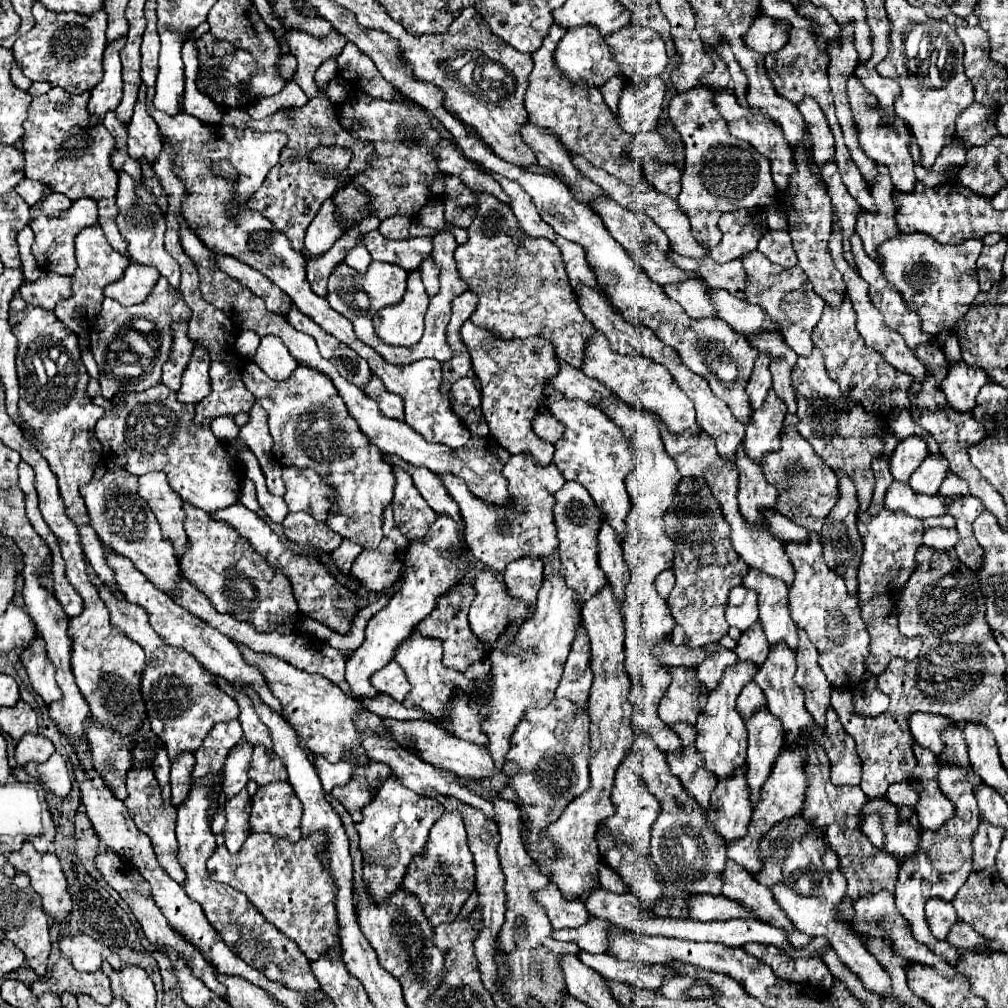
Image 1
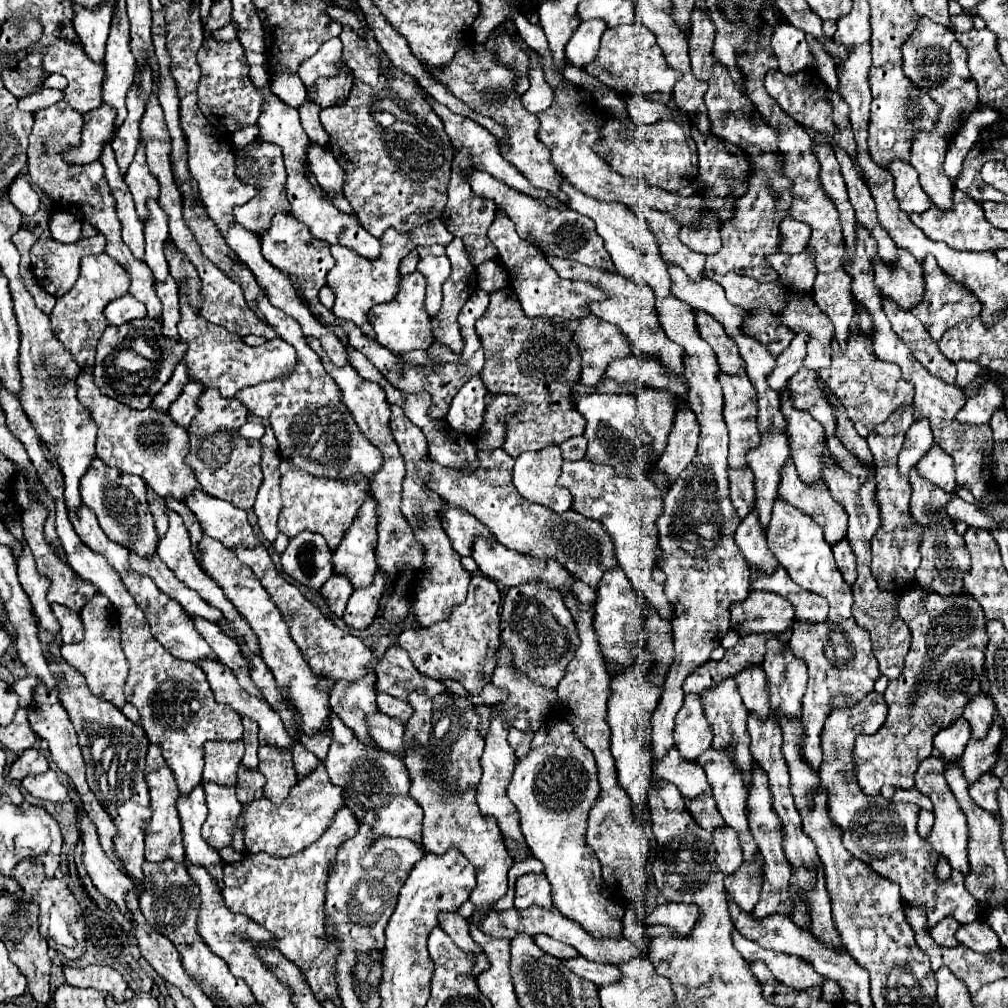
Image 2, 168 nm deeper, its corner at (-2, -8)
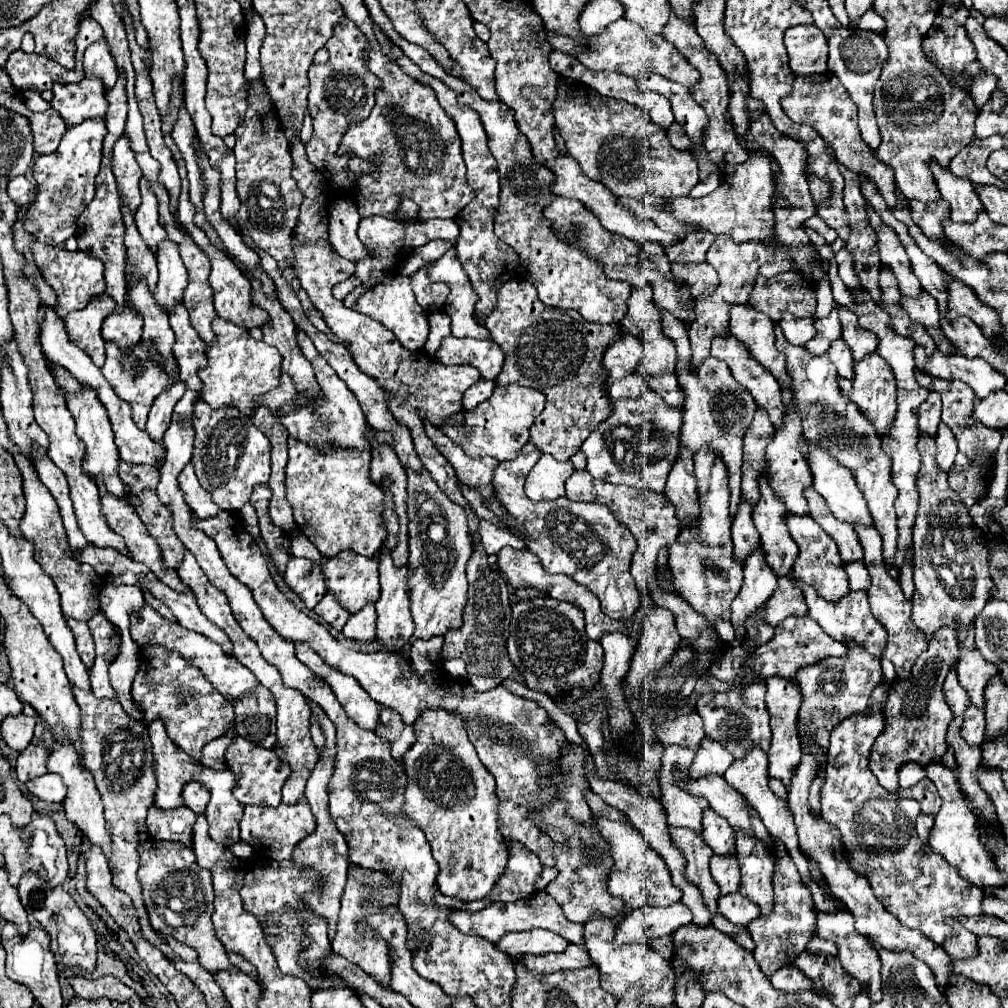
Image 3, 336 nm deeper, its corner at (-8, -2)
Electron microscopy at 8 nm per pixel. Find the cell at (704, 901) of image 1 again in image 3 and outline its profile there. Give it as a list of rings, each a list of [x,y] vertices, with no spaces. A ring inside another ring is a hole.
[[[674,903],[670,907],[650,907],[644,905],[634,909],[618,923],[618,933],[614,933],[614,943],[644,943],[664,935],[672,935],[678,927],[688,925],[692,913],[682,905]]]

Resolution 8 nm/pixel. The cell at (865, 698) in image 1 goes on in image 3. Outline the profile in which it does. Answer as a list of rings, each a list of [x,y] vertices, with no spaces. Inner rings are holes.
[[[876,705],[872,707],[868,715],[850,715],[850,719],[844,719],[834,727],[830,735],[830,747],[828,747],[828,767],[826,767],[826,783],[822,787],[822,819],[836,827],[840,831],[842,839],[842,853],[846,859],[850,859],[850,869],[860,871],[870,881],[874,895],[880,899],[886,911],[890,911],[900,923],[904,923],[910,929],[922,931],[928,939],[942,945],[946,937],[954,935],[954,929],[944,925],[946,917],[968,917],[968,915],[980,915],[980,903],[984,897],[984,891],[974,887],[972,883],[964,881],[958,875],[958,869],[952,867],[942,855],[936,855],[930,851],[930,847],[918,839],[916,835],[916,817],[920,815],[920,803],[914,799],[902,799],[890,791],[886,791],[878,779],[868,769],[868,757],[870,747],[876,741],[876,737],[884,729],[884,715],[882,709]]]

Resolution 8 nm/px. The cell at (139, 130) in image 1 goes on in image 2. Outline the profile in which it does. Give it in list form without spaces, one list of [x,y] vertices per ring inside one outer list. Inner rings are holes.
[[[140,141],[138,145],[138,151],[136,151],[136,157],[134,161],[130,163],[128,167],[128,173],[126,173],[126,183],[130,187],[130,193],[134,197],[134,203],[136,203],[136,211],[140,215],[142,221],[148,219],[148,209],[146,209],[146,199],[150,197],[158,197],[158,181],[156,177],[152,177],[152,171],[148,169],[148,163],[146,163],[146,157],[144,157],[144,141]]]

